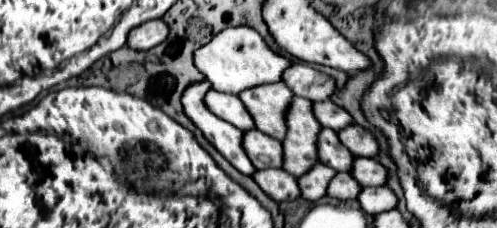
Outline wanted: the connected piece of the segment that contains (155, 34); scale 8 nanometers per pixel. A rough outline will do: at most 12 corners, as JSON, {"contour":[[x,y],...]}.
{"contour":[[162,20],[128,32],[126,46],[150,50],[168,36]]}

